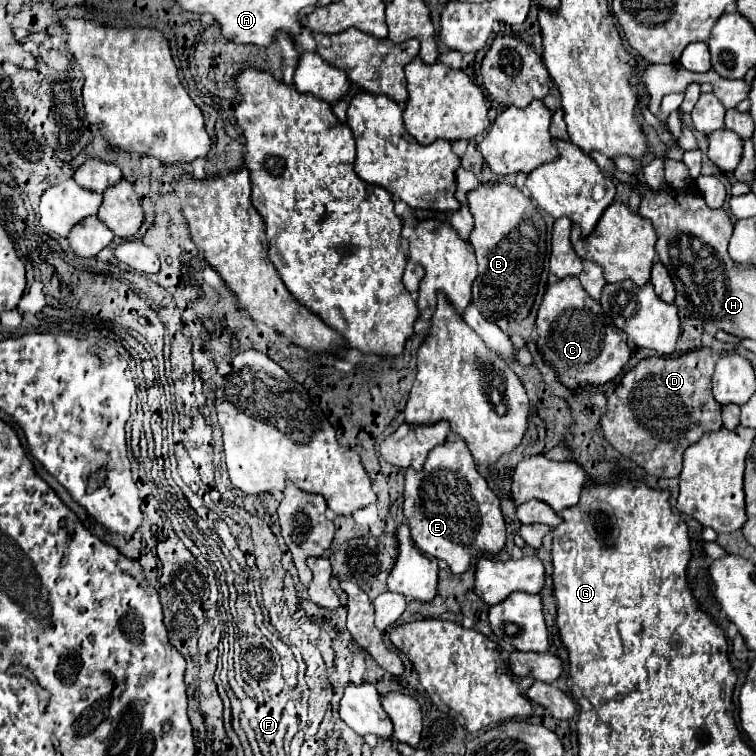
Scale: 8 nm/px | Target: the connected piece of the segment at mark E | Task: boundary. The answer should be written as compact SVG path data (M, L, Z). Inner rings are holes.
M450 434L444 444L434 448L422 470L408 468L404 488L404 516L416 546L448 564L454 574L470 568L472 558L480 554L498 554L506 546L506 524L498 496L478 474L468 444Z

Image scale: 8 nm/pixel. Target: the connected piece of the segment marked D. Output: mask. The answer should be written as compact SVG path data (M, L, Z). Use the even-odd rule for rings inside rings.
M694 348L676 358L652 356L640 360L606 398L608 412L600 416L604 438L648 474L658 478L678 476L682 452L698 442L704 432L722 428L720 404L712 396L714 362L710 348Z

